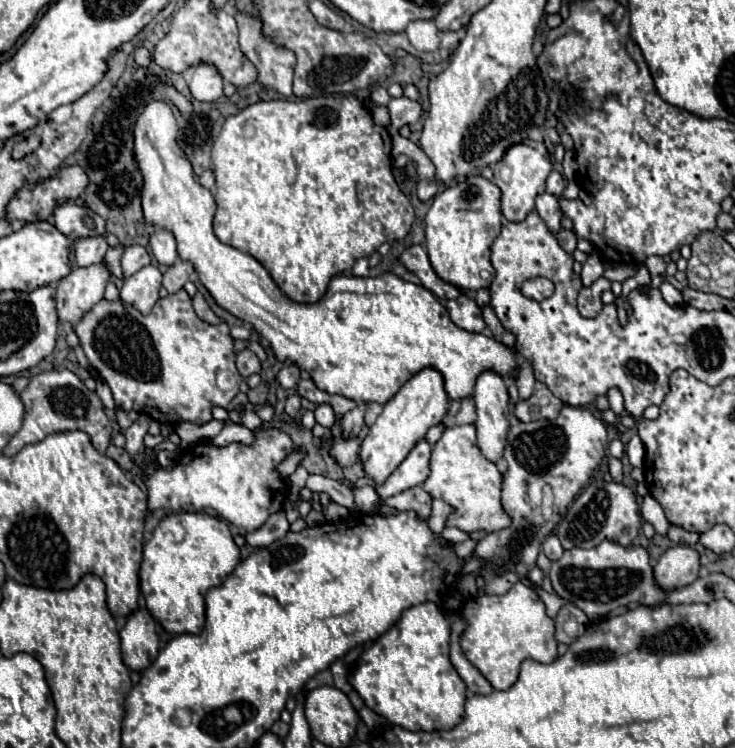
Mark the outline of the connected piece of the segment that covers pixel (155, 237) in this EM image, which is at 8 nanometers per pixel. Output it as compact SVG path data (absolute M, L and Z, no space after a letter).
M155 230L151 234L151 252L161 266L173 266L177 262L175 238L167 230Z

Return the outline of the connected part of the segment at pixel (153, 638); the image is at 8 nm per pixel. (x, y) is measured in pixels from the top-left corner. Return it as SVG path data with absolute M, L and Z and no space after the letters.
M135 610L121 630L123 662L129 670L143 672L153 664L159 654L159 638L155 632L155 620L147 610Z

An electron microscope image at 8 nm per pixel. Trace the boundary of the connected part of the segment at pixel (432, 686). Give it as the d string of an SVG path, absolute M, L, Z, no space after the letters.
M433 602L407 608L401 620L361 654L349 682L367 708L405 730L453 728L463 716L467 688L449 662L449 618Z

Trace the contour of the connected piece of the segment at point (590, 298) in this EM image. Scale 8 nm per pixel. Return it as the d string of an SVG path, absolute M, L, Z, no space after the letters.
M599 278L593 286L589 288L581 288L579 290L579 296L577 296L577 308L579 308L579 314L585 316L585 318L593 318L599 314L599 310L603 308L601 304L601 294L605 290L611 290L611 282L605 280L605 278Z

